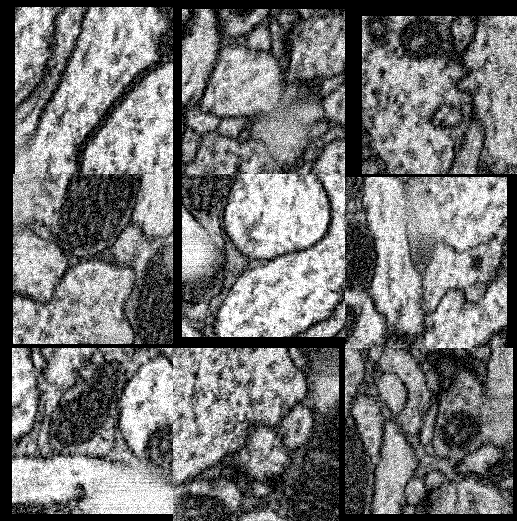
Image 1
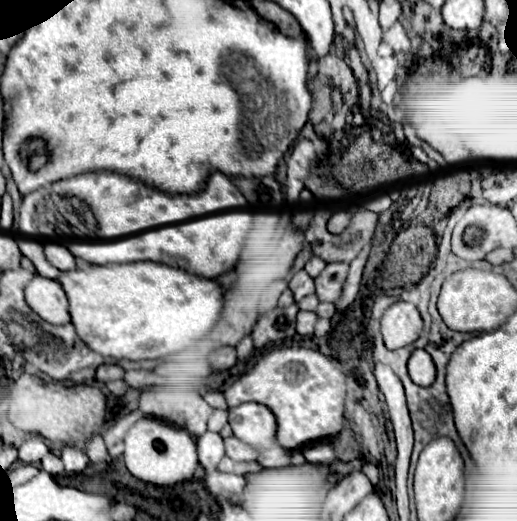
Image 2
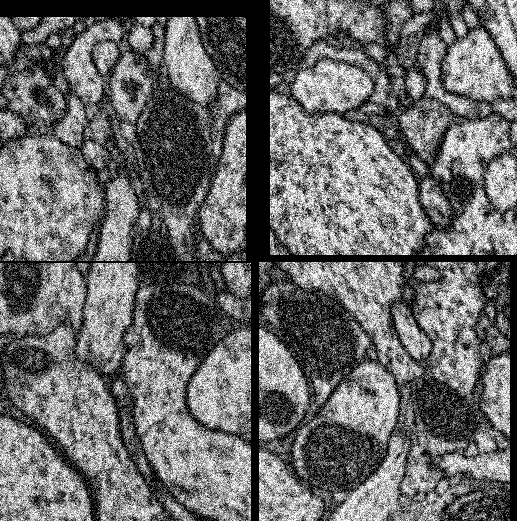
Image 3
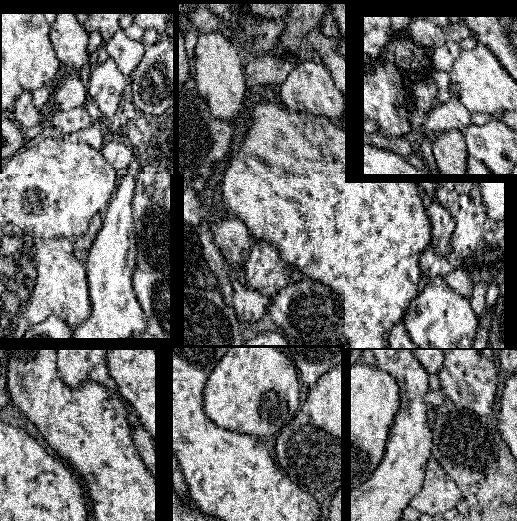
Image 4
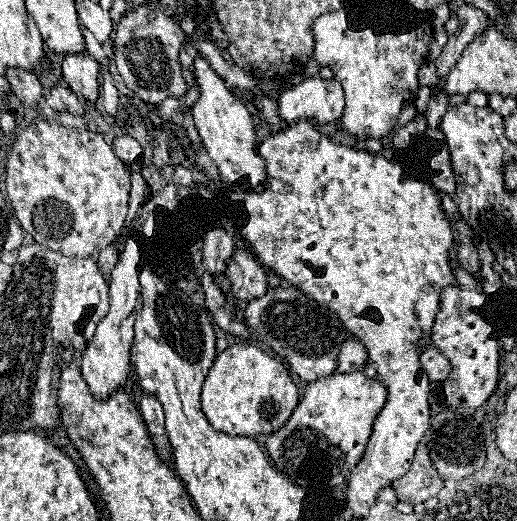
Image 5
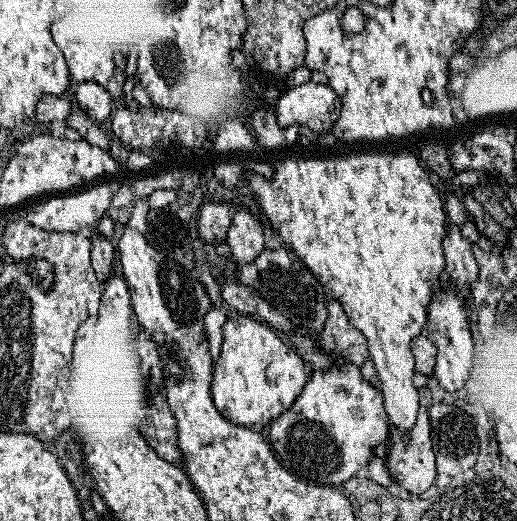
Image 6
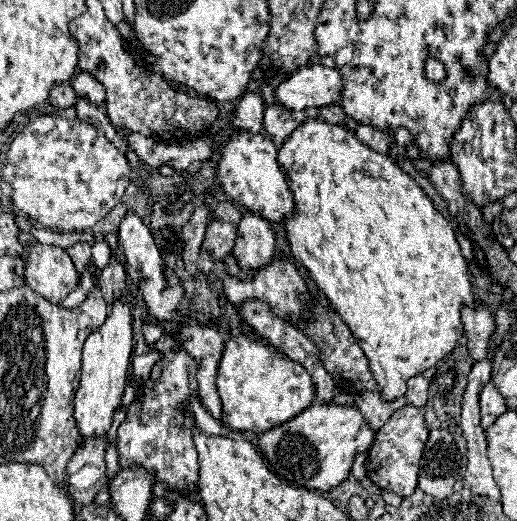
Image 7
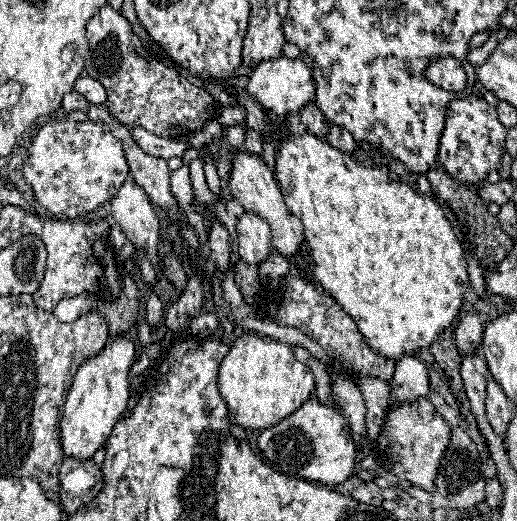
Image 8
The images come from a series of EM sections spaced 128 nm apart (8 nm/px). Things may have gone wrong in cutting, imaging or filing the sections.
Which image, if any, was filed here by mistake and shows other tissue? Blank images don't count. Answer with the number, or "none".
2

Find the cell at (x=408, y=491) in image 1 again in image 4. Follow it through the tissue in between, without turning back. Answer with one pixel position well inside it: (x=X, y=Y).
(x=120, y=156)

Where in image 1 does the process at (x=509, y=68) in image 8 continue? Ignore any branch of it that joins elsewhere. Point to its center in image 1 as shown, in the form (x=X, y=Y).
(x=246, y=83)

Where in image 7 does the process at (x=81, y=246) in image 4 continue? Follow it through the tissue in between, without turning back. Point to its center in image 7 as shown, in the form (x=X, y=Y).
(x=113, y=280)

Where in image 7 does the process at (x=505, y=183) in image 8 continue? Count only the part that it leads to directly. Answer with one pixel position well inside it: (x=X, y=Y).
(x=516, y=219)

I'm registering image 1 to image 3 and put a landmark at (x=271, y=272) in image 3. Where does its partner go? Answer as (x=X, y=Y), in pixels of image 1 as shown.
(x=235, y=456)

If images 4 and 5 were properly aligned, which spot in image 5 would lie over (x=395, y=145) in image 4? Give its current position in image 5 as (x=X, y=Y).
(x=377, y=141)

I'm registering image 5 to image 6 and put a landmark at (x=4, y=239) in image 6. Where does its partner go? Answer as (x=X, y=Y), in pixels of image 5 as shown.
(x=27, y=256)

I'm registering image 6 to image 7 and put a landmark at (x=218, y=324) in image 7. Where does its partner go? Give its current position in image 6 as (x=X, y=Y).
(x=218, y=307)

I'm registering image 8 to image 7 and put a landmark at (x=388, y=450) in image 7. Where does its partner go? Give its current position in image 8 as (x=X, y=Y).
(x=399, y=443)

